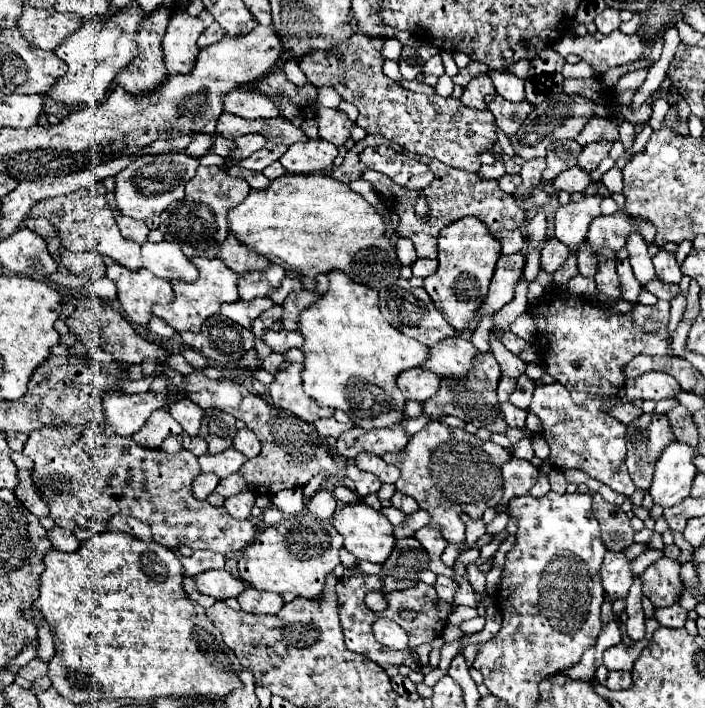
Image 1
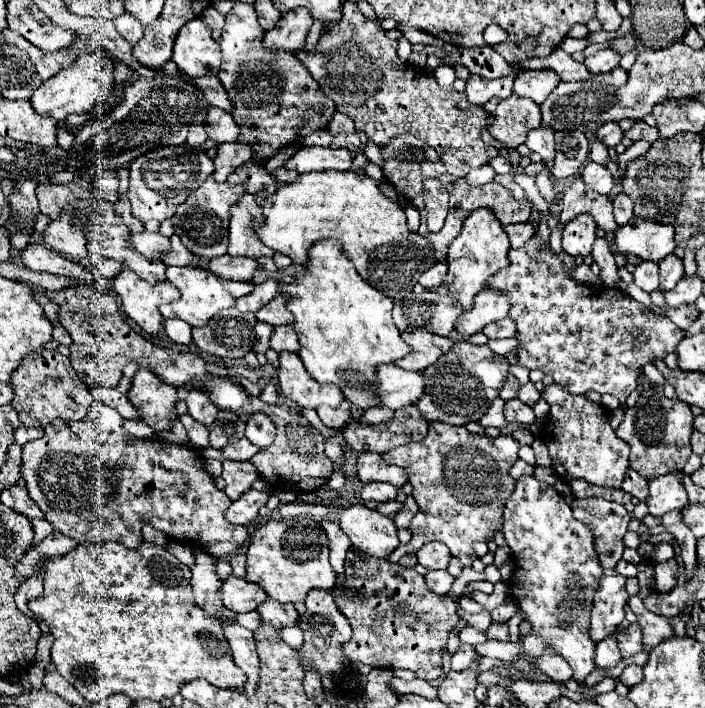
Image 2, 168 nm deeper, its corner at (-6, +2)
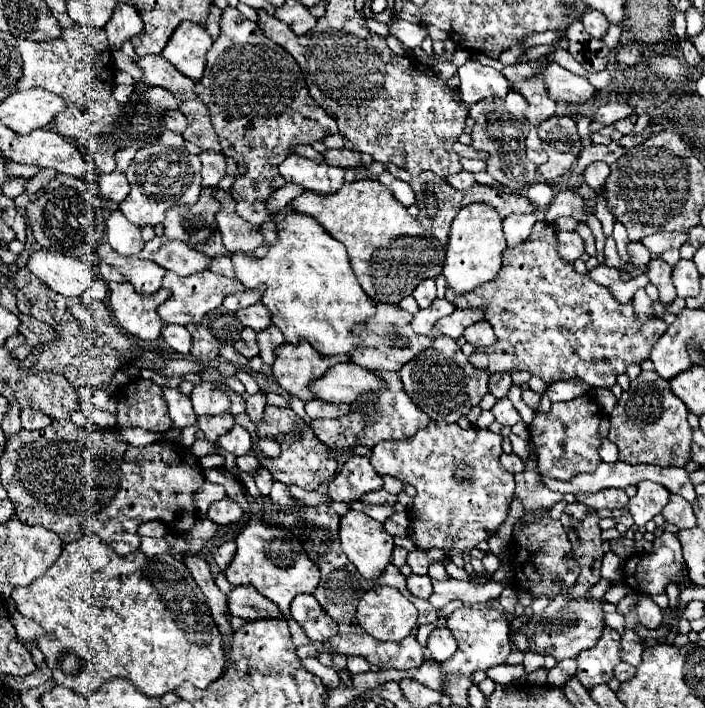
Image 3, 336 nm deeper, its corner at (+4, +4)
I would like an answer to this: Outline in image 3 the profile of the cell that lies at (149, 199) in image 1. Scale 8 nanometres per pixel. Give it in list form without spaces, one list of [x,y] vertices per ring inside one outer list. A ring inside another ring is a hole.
[[[151,143],[137,151],[125,173],[131,191],[119,203],[119,209],[137,227],[155,227],[163,223],[167,209],[175,205],[193,205],[201,193],[201,161],[197,159],[197,155],[191,155],[181,147],[163,147]]]

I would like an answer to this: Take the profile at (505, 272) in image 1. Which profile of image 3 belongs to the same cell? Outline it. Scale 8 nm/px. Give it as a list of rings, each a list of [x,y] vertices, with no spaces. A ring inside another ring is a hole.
[[[455,309],[451,315],[439,319],[439,321],[435,323],[435,327],[437,327],[443,335],[447,335],[447,337],[451,337],[451,339],[459,339],[469,325],[481,321],[483,317],[485,317],[485,315],[483,315],[481,309]]]

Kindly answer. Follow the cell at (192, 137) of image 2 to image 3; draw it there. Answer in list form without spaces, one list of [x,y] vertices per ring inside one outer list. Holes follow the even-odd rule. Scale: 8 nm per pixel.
[[[177,109],[167,111],[163,123],[165,123],[167,129],[171,129],[171,131],[175,131],[175,133],[183,133],[185,127],[187,127],[187,119],[185,119],[185,115],[183,115],[181,111],[177,111]]]

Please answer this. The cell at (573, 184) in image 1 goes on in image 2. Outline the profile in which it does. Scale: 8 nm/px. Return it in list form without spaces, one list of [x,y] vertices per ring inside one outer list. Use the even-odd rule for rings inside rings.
[[[593,161],[583,167],[581,179],[583,179],[583,183],[585,183],[587,187],[591,187],[593,191],[597,191],[597,193],[601,193],[601,195],[609,195],[611,187],[613,187],[613,177],[611,177],[611,173],[609,173],[605,167],[601,167],[601,165],[593,163]]]

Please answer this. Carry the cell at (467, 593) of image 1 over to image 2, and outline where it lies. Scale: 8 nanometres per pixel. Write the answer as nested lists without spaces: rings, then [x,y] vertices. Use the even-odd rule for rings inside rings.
[[[431,423],[429,433],[423,441],[387,451],[383,459],[407,471],[409,483],[413,485],[413,499],[419,505],[419,513],[411,521],[413,539],[407,545],[399,545],[399,549],[395,549],[395,553],[391,553],[387,561],[397,563],[401,557],[413,555],[427,541],[443,541],[463,567],[471,567],[471,563],[475,561],[473,543],[489,541],[503,525],[503,501],[507,501],[511,489],[515,487],[515,479],[509,477],[509,467],[519,459],[517,451],[519,443],[513,441],[511,435],[499,435],[497,439],[491,439],[487,435],[469,433],[465,427],[455,427],[447,423]]]

